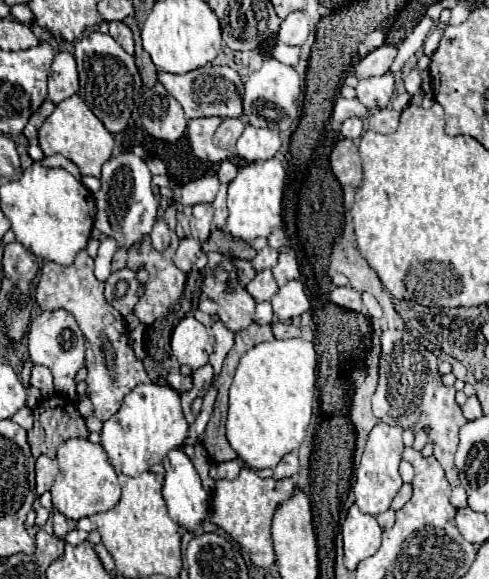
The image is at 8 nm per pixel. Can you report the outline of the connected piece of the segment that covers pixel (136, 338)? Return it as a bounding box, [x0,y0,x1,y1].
[128,323,146,361]

